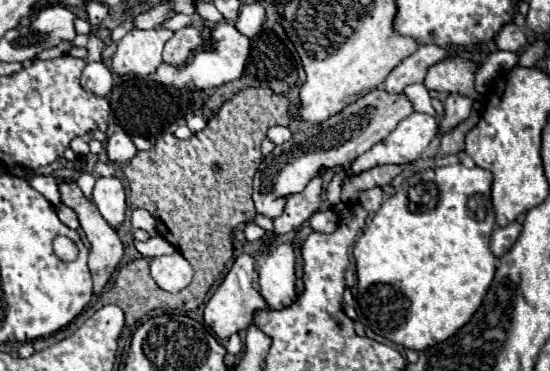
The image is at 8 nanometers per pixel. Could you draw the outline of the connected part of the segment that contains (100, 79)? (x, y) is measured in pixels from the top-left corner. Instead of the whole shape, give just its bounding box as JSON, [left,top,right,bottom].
[81,62,113,96]

